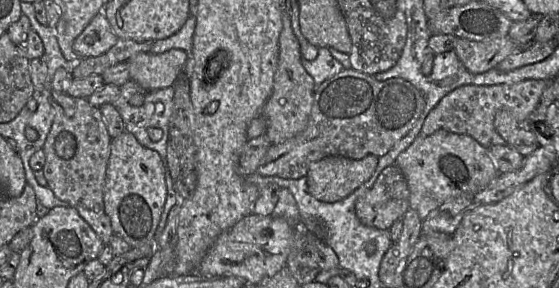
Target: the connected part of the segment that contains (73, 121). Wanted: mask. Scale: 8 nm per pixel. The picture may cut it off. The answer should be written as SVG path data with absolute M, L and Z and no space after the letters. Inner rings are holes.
M44 57L30 60L29 72L34 90L47 97L55 110L52 127L42 148L45 154L42 171L47 185L58 199L77 210L104 245L109 245L114 232L104 208L104 188L112 138L101 112L85 98L55 91Z

